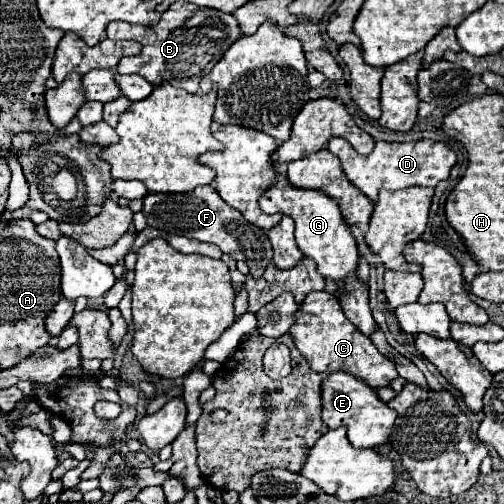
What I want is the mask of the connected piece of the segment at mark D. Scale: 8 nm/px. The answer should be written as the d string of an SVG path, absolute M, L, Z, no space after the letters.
M332 137L328 149L338 155L342 161L342 169L350 183L358 187L372 201L378 199L380 189L400 189L400 187L436 187L440 181L448 179L452 165L456 163L454 151L450 151L444 143L436 141L410 141L410 143L386 143L378 141L370 155L358 155L352 145L340 137Z

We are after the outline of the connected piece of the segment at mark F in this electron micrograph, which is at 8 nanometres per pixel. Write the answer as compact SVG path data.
M198 187L190 193L148 193L142 199L142 213L154 229L170 229L174 235L186 235L196 241L208 241L218 245L224 253L234 259L244 259L250 265L254 277L262 275L266 265L272 261L272 247L266 233L248 223L240 211L232 209L220 199L214 187Z

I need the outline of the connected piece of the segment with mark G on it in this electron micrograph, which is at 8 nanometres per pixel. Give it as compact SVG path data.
M276 169L278 173L278 181L274 187L268 189L268 195L264 195L260 199L260 209L264 213L282 213L282 215L290 215L296 223L296 245L302 251L304 257L314 259L316 263L316 271L324 277L330 279L338 293L344 291L344 281L346 277L354 275L358 271L358 249L356 249L356 239L350 233L348 225L344 223L338 203L332 201L328 195L322 195L320 191L308 191L308 189L296 189L292 185L288 185L286 175Z

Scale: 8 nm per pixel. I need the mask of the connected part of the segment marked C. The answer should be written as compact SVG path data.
M314 291L308 293L306 299L300 303L300 311L296 311L296 323L290 331L296 349L308 359L312 371L320 375L330 375L336 371L346 371L356 377L362 377L370 387L386 387L390 385L396 375L396 365L386 359L376 345L364 337L342 313L338 297L328 291Z

